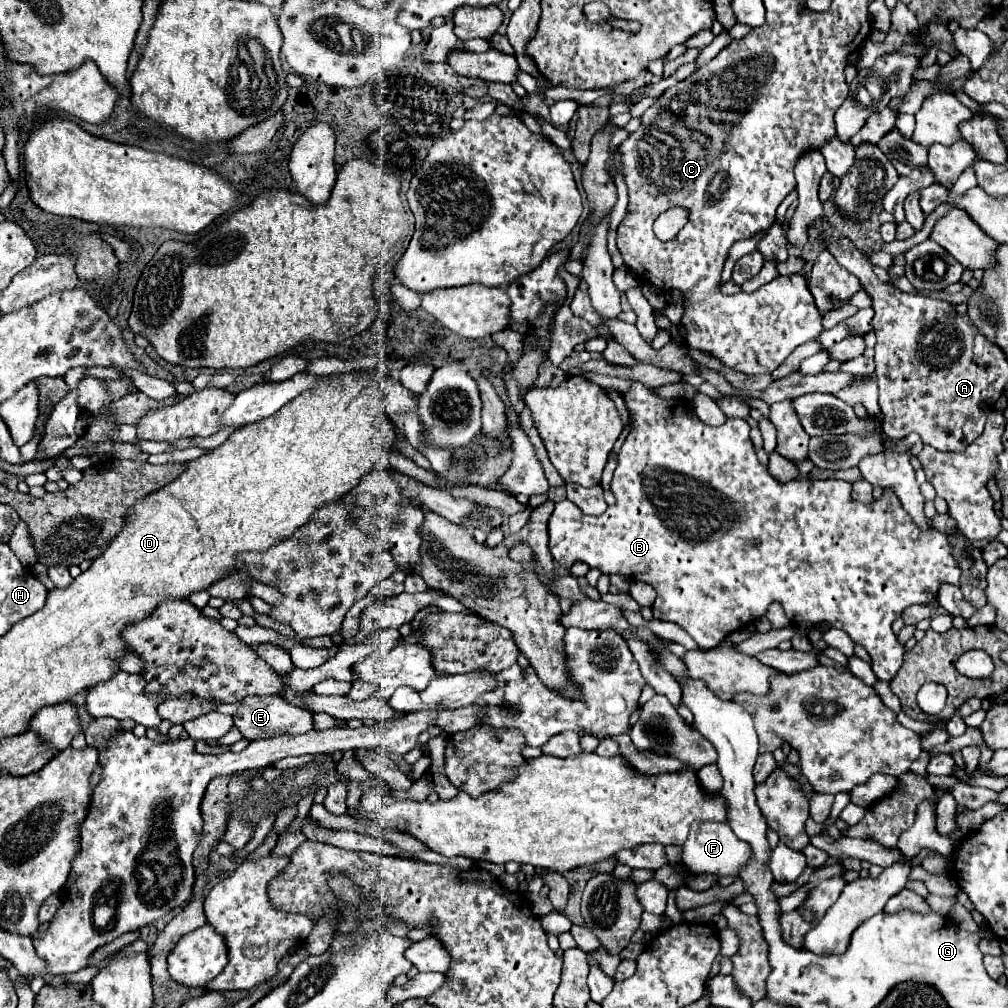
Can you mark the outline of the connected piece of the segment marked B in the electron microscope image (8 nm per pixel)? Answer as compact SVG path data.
M638 380L630 382L630 390L626 394L622 394L622 398L628 404L630 414L632 414L632 430L630 430L626 442L622 444L622 448L618 452L618 464L616 464L616 470L614 470L612 492L616 496L616 504L608 506L608 510L600 516L586 516L586 514L582 514L582 510L578 506L570 504L568 500L558 502L552 516L550 516L550 522L548 522L550 552L552 552L554 560L566 570L570 570L574 566L574 562L580 560L580 562L586 562L590 568L598 568L602 574L622 572L632 580L636 578L636 580L652 584L656 594L658 594L656 602L652 604L654 618L676 622L698 642L698 646L702 650L716 648L718 642L724 636L738 630L738 626L748 626L756 618L764 616L768 606L772 602L778 602L778 604L782 604L782 608L784 608L784 612L786 612L786 616L790 618L792 624L828 622L834 628L840 628L840 630L848 632L850 638L856 644L862 644L864 650L870 654L874 674L880 680L890 682L894 678L894 674L898 672L898 668L902 666L902 660L886 660L886 640L894 638L892 622L896 618L900 618L902 610L912 606L912 604L934 602L940 582L958 584L960 570L952 570L954 568L952 558L950 558L952 552L950 552L950 544L948 544L946 536L942 532L934 530L934 528L922 534L916 528L916 524L906 516L902 504L896 500L892 490L884 490L882 500L874 500L872 504L862 504L862 502L852 500L852 484L842 482L842 480L806 480L804 478L804 480L790 480L786 484L778 484L768 474L768 470L758 462L752 440L750 440L750 424L742 418L730 418L728 416L722 426L708 426L694 412L688 412L688 402L686 400L682 400L682 398L668 398L666 400L656 392L656 388L646 386Z

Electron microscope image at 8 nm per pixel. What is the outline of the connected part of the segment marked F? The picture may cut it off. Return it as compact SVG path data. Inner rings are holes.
M696 822L692 826L688 840L682 850L682 864L690 870L690 874L716 874L716 876L738 876L740 868L746 866L752 858L752 848L748 842L736 838L728 822Z

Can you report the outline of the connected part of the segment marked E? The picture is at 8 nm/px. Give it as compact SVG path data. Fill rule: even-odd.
M248 696L234 714L234 726L242 732L246 740L252 742L260 738L272 738L276 734L306 734L314 730L314 720L310 710L298 708L280 696Z

